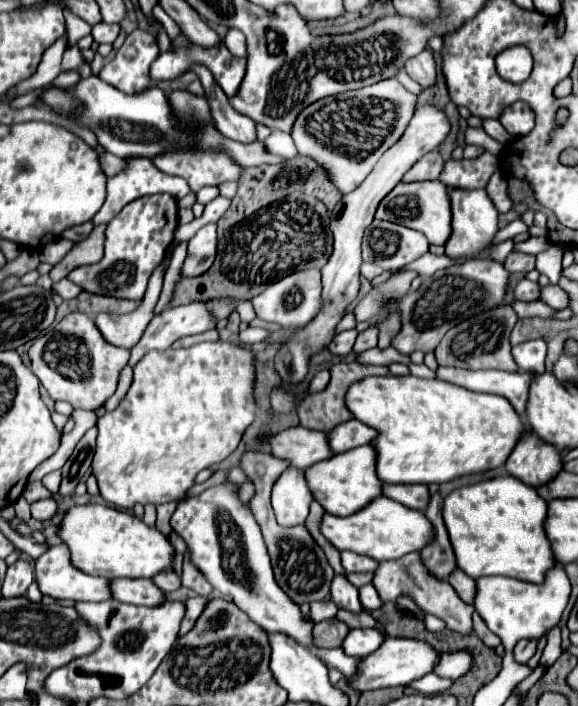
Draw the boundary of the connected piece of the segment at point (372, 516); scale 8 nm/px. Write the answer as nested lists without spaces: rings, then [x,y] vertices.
[[[387,496],[375,498],[365,510],[359,510],[359,514],[351,514],[347,518],[325,514],[321,530],[337,550],[351,550],[357,554],[365,554],[375,558],[377,562],[395,560],[409,552],[421,552],[435,538],[435,528],[431,520],[427,520],[425,512],[411,510]]]

